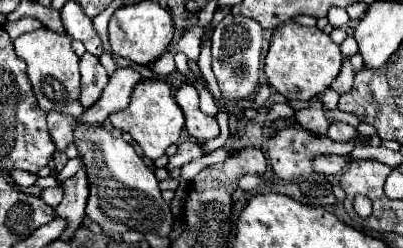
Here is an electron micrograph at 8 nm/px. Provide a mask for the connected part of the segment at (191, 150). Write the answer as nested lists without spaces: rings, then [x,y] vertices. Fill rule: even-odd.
[[[183,141],[183,143],[179,143],[177,153],[175,153],[173,157],[169,157],[169,163],[167,163],[165,169],[167,169],[167,171],[173,171],[173,169],[183,167],[185,163],[189,163],[189,161],[193,161],[193,159],[203,157],[203,155],[207,155],[205,149],[203,149],[203,145],[193,143],[193,141]]]

